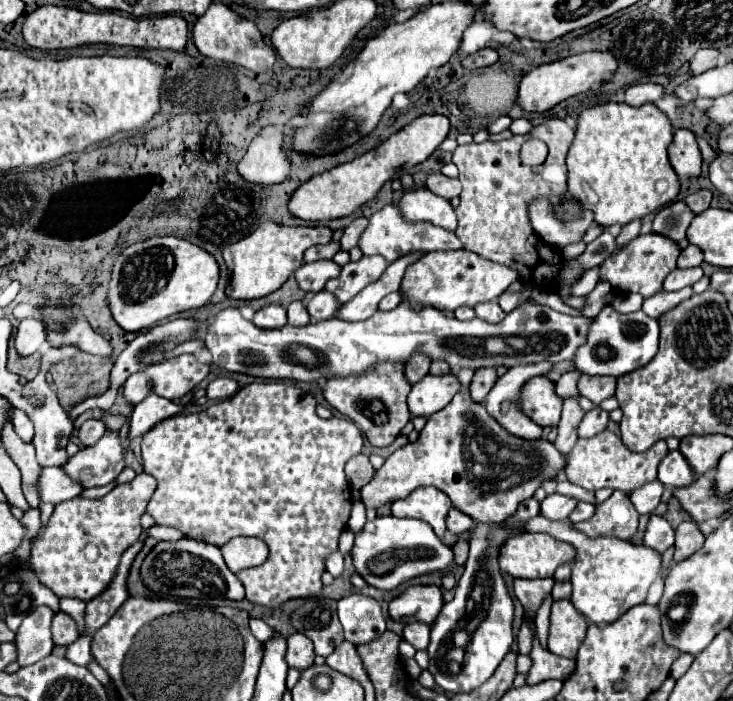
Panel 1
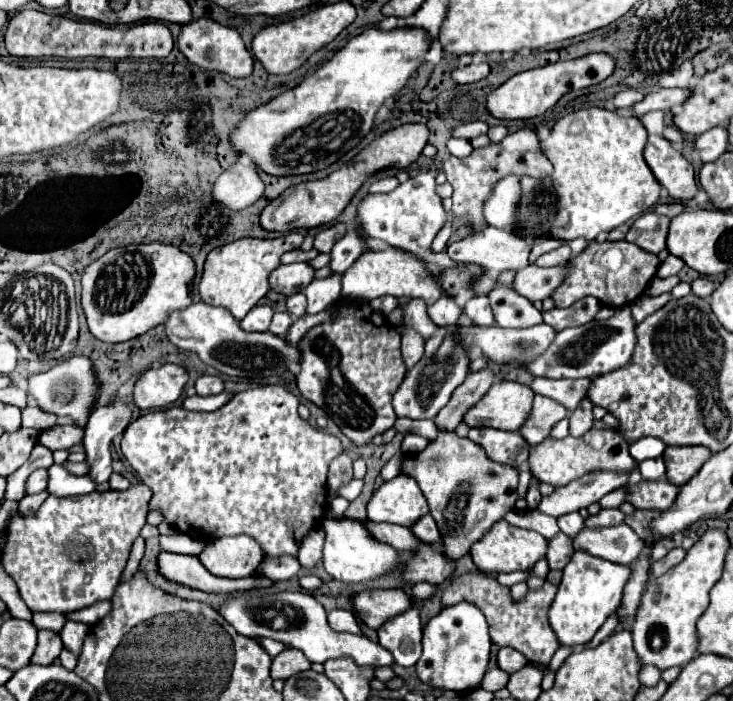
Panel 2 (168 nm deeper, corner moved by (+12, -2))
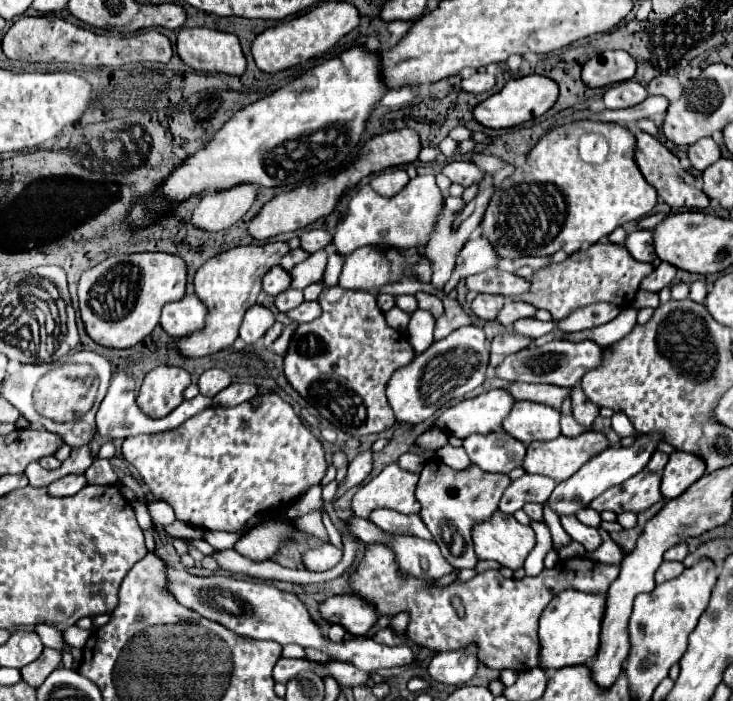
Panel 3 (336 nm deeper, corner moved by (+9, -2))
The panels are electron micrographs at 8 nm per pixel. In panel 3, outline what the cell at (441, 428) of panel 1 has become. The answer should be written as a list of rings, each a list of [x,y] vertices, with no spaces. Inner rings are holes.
[[[425,463],[415,493],[417,501],[421,503],[419,515],[431,531],[433,541],[441,547],[443,557],[455,569],[473,569],[477,565],[479,559],[473,551],[471,527],[483,519],[489,519],[495,513],[507,483],[511,483],[507,475],[487,475],[485,471],[479,471],[479,467],[475,465],[471,465],[465,471],[453,471],[445,463]]]

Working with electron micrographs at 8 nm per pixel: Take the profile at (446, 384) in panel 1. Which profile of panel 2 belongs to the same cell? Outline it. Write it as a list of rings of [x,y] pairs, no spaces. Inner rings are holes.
[[[448,339],[440,345],[434,357],[424,357],[412,371],[406,373],[400,389],[394,393],[394,411],[398,417],[408,419],[434,419],[438,411],[450,401],[454,387],[458,387],[468,375],[470,357],[464,351],[452,351],[452,343]]]

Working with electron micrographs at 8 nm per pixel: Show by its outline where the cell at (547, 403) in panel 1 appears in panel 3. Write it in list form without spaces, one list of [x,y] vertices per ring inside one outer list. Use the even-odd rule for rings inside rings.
[[[493,389],[451,405],[431,427],[459,439],[473,433],[487,435],[501,427],[503,419],[511,413],[511,405],[515,405],[515,401],[505,389]]]

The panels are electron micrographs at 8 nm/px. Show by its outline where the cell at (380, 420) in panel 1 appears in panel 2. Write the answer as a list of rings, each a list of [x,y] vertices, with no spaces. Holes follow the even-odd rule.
[[[340,299],[332,307],[338,309],[338,317],[332,323],[316,325],[298,343],[302,349],[302,369],[296,377],[296,383],[300,393],[322,411],[326,411],[326,415],[342,429],[350,441],[356,445],[366,445],[376,435],[382,435],[386,429],[390,429],[398,419],[392,409],[392,397],[406,375],[406,367],[400,355],[400,333],[382,313],[374,311],[368,303],[352,303]]]

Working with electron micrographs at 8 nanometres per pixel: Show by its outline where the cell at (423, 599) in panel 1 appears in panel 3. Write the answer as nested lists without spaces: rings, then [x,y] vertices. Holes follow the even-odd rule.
[[[357,595],[329,597],[319,605],[319,615],[331,625],[341,625],[347,633],[363,637],[375,625],[377,615],[371,605]]]

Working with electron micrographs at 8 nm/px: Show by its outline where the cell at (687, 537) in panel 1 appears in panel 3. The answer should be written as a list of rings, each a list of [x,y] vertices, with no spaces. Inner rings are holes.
[[[663,561],[661,563],[661,567],[657,569],[657,573],[655,573],[655,581],[657,581],[657,585],[659,583],[665,583],[665,581],[669,581],[669,579],[675,579],[675,577],[679,577],[681,573],[683,573],[683,563],[679,563],[679,561]]]

